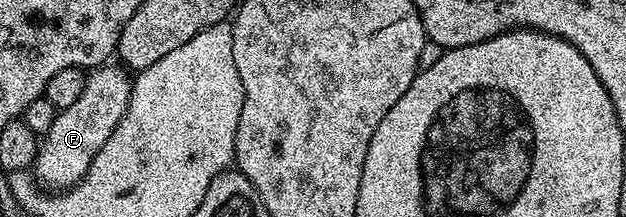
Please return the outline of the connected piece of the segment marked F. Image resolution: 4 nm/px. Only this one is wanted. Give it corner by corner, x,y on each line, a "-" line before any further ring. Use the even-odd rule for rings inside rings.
109,61
91,68
87,77
86,89
82,89
78,101
74,101
70,109
59,112
54,125
50,125
50,129
42,137
40,153
34,164
34,175
41,184
44,182
48,186
45,188
73,187
90,169
98,149
106,145
110,133
114,133
118,121
126,113
126,105
132,92
132,79
123,66

